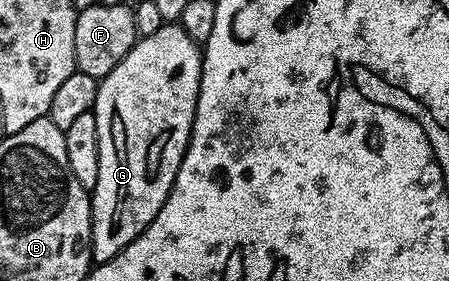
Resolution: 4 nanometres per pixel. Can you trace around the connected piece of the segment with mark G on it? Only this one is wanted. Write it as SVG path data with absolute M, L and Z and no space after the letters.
M168 22L161 31L139 37L138 46L132 49L123 64L99 81L94 109L98 126L98 178L90 189L92 259L96 264L114 258L127 244L134 242L134 238L141 236L172 193L172 183L192 136L203 65L201 45L179 23Z

